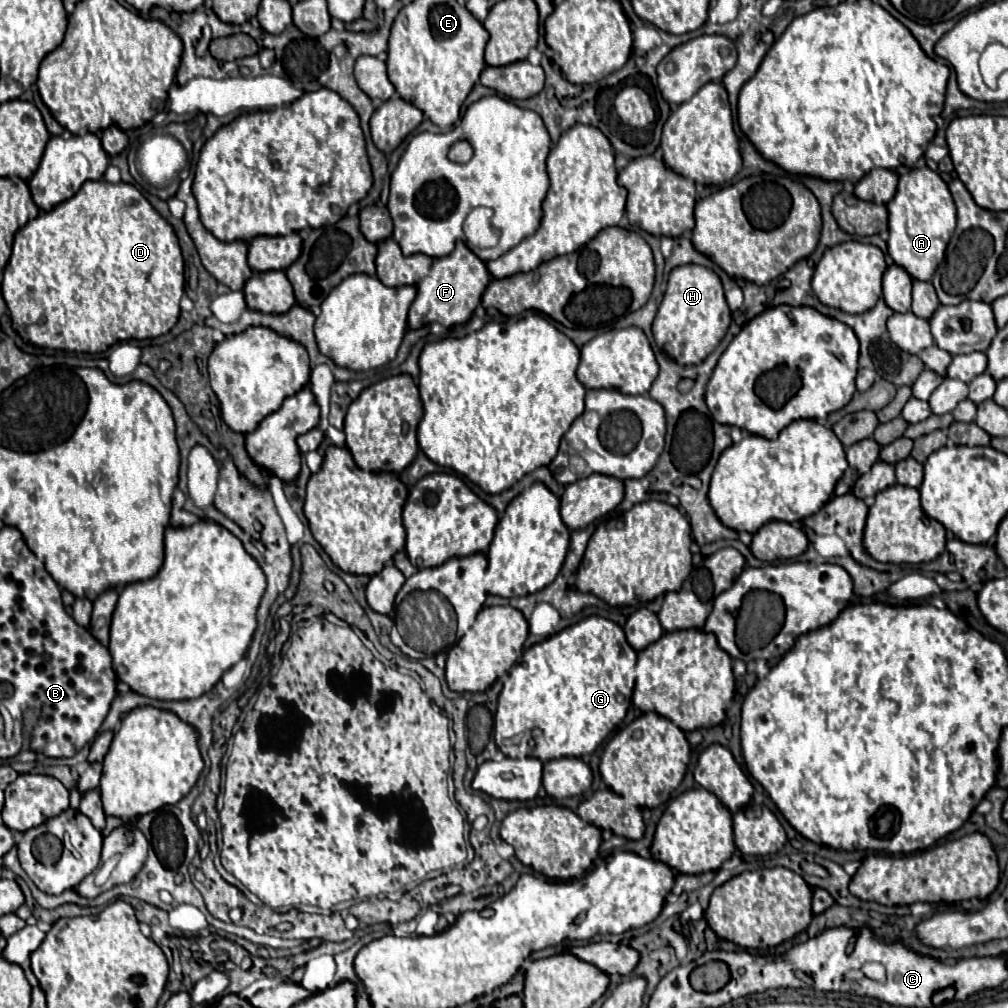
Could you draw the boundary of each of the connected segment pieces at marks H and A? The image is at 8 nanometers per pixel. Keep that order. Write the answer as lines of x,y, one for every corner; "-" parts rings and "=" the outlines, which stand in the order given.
683,264
683,268
671,270
663,302
661,302
659,312
655,316
655,322
653,322
655,342
659,348
665,350
665,354
669,358
673,358
677,364
683,364
683,366
699,364
701,360
705,360
715,350
715,346
725,336
729,324
731,324
731,310
727,306
721,280
711,268
699,268
699,264
=
929,166
911,168
899,176
897,194
887,202
889,210
889,254
893,262
905,268
915,280
931,280
939,262
945,258
945,248
955,232
957,212
953,196
943,178

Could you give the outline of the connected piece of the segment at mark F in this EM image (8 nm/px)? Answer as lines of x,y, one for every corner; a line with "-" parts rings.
459,240
455,250
443,258
435,258
429,274
417,284
417,298
409,308
409,326
421,328
427,322
439,322
443,326
457,326
471,318
473,310
479,306
481,296
489,284
487,264
473,254
465,242

